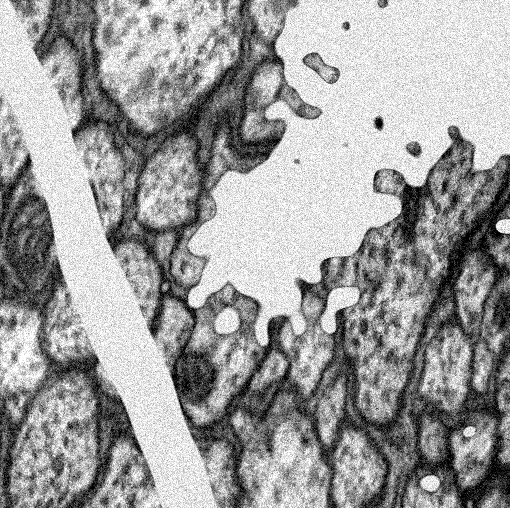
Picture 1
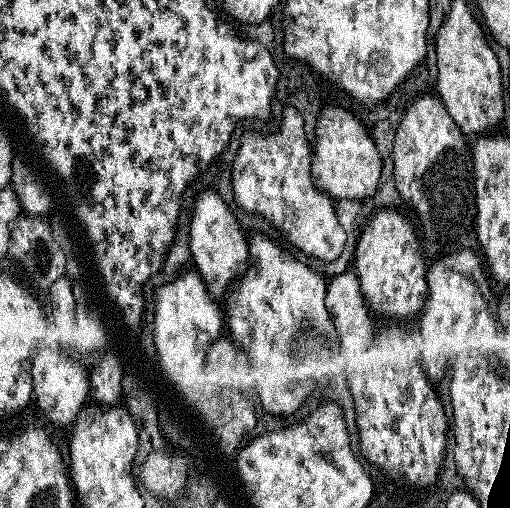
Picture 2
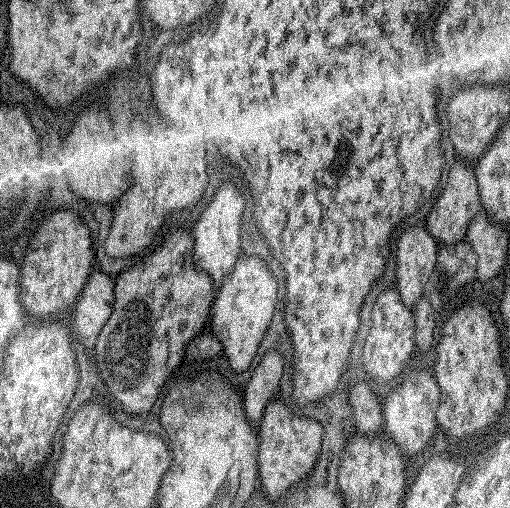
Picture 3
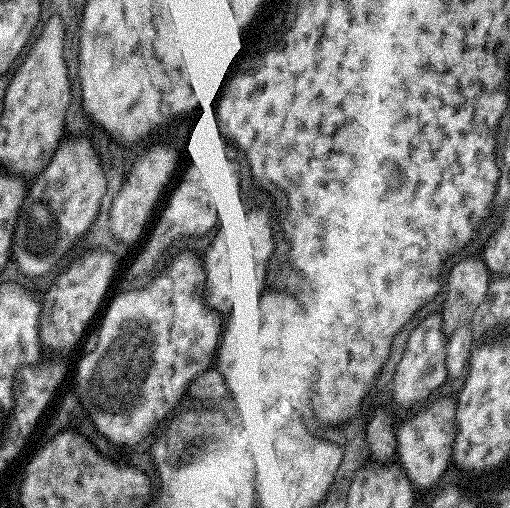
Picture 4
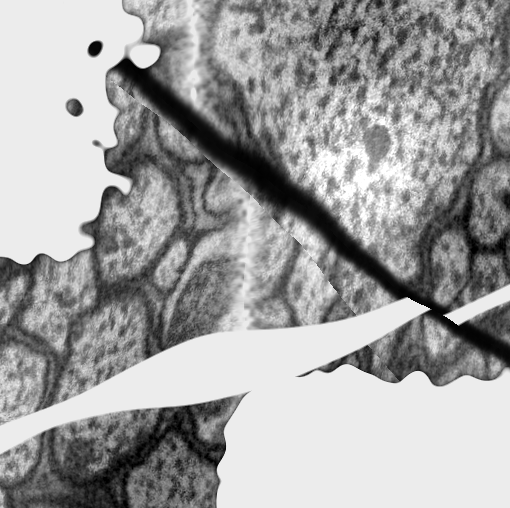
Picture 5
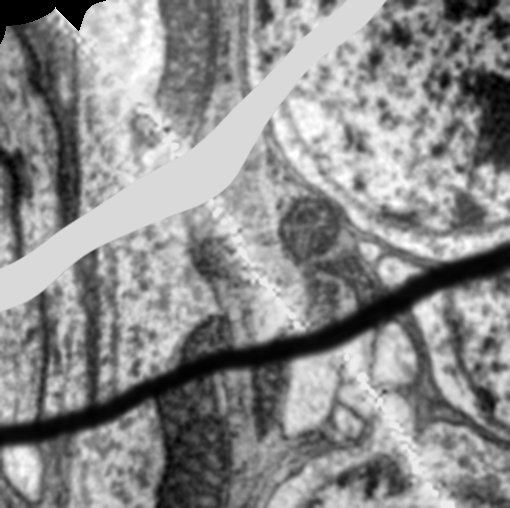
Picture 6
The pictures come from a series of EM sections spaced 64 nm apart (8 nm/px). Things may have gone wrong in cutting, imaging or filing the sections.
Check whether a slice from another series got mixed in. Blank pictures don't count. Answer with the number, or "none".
6

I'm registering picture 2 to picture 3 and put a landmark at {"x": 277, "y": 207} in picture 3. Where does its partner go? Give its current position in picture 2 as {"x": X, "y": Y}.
{"x": 154, "y": 211}

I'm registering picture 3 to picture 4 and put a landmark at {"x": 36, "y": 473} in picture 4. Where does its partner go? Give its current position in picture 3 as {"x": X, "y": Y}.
{"x": 67, "y": 449}

